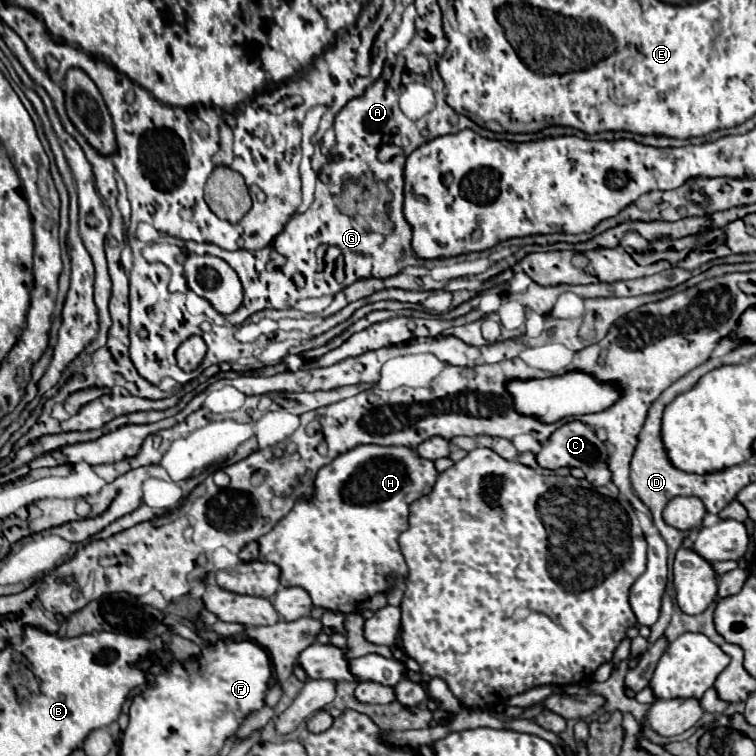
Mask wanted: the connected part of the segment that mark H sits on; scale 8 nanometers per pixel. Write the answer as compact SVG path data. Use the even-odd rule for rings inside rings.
M358 445L322 467L316 473L312 495L298 499L294 509L282 517L270 533L258 539L258 559L276 563L282 575L282 587L306 589L316 607L344 615L364 609L378 611L388 605L386 591L394 585L402 585L408 575L398 547L400 533L408 529L408 505L430 493L436 477L438 471L434 463L418 457L410 447Z

